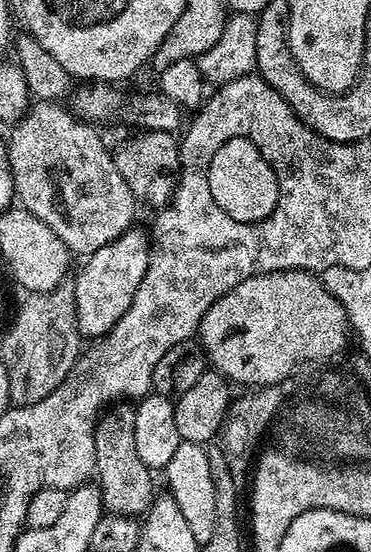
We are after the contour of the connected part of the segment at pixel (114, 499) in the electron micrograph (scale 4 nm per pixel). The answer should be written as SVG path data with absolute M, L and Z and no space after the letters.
M120 403L103 414L96 425L95 461L101 506L105 512L113 515L136 517L145 514L156 496L151 468L142 461L138 455L138 445L135 444L135 416L136 411L131 404Z

